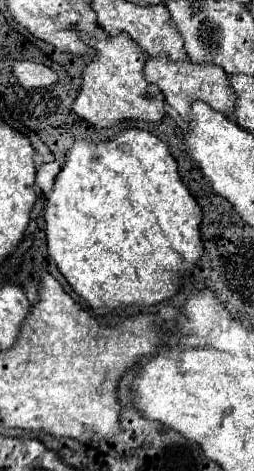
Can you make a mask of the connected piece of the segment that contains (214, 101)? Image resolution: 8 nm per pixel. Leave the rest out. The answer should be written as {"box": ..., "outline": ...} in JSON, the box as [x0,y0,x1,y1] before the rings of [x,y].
{"box":[144,57,236,121],"outline":[[[154,57],[154,59],[148,59],[144,73],[150,83],[158,85],[164,91],[166,103],[170,107],[174,107],[184,121],[192,121],[192,113],[190,113],[192,101],[204,101],[214,111],[220,111],[224,115],[232,115],[232,111],[236,107],[236,93],[232,91],[232,87],[228,87],[228,77],[222,67],[170,61],[168,57]]]}

